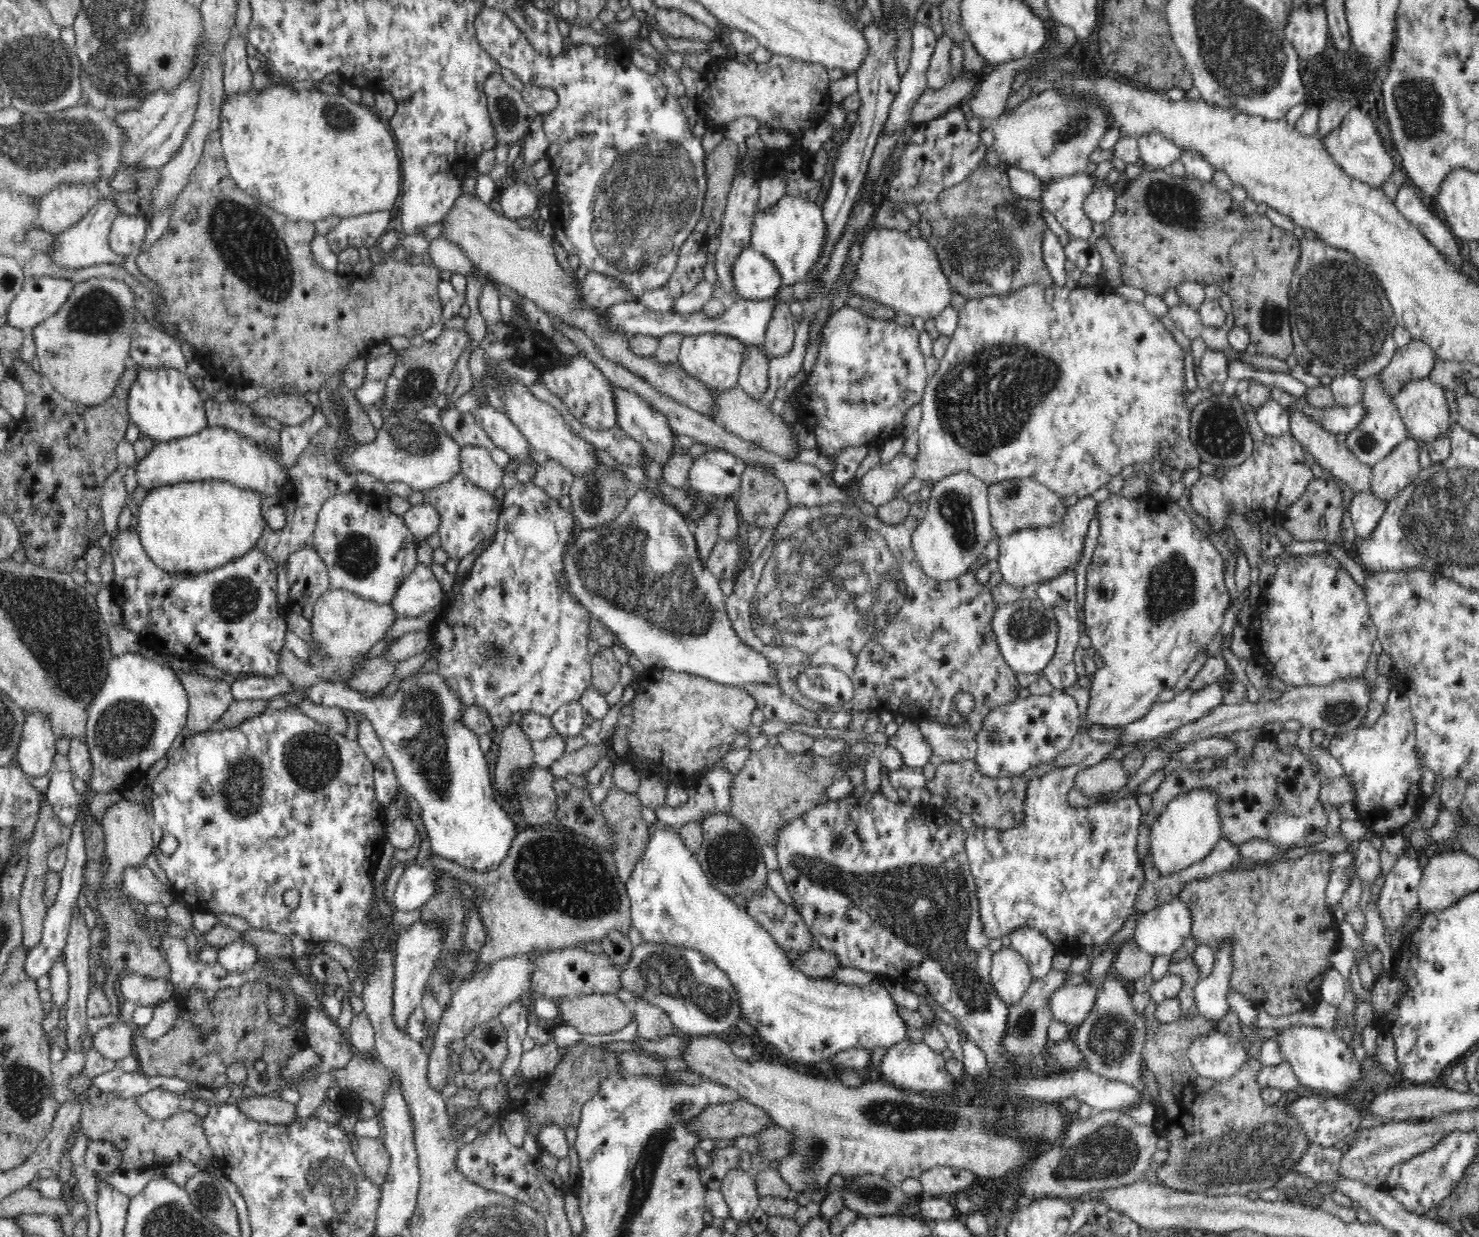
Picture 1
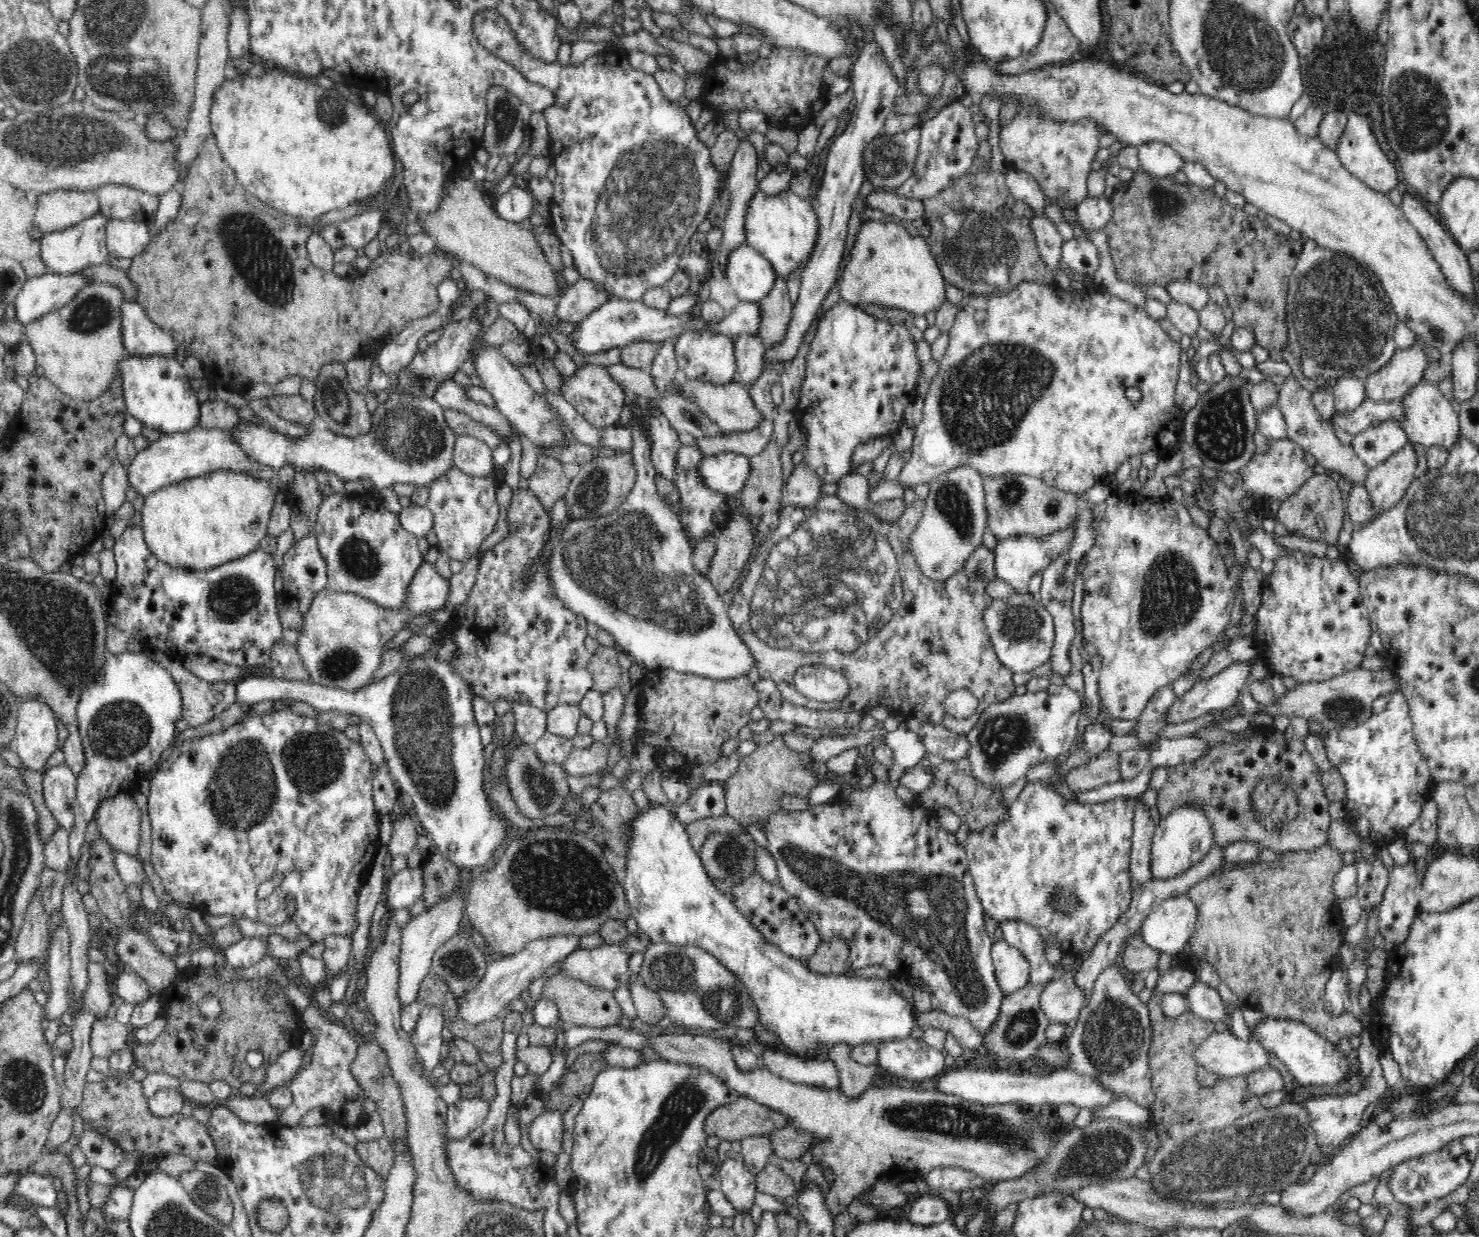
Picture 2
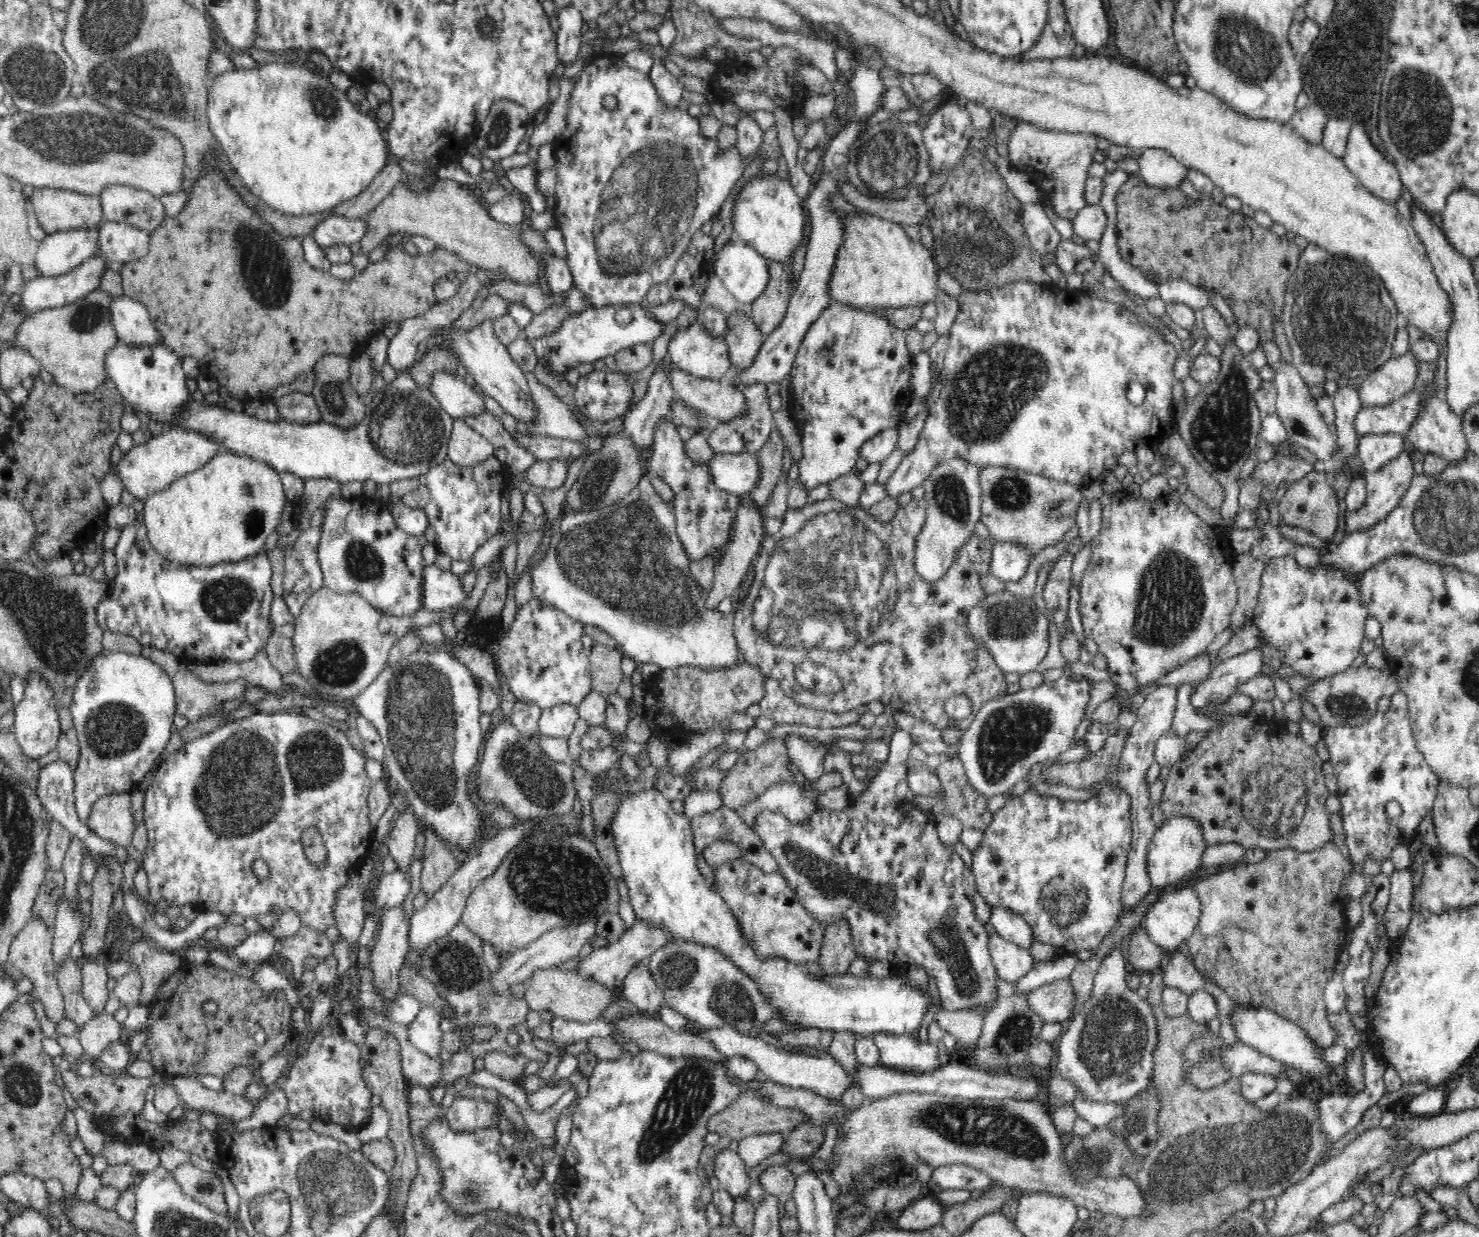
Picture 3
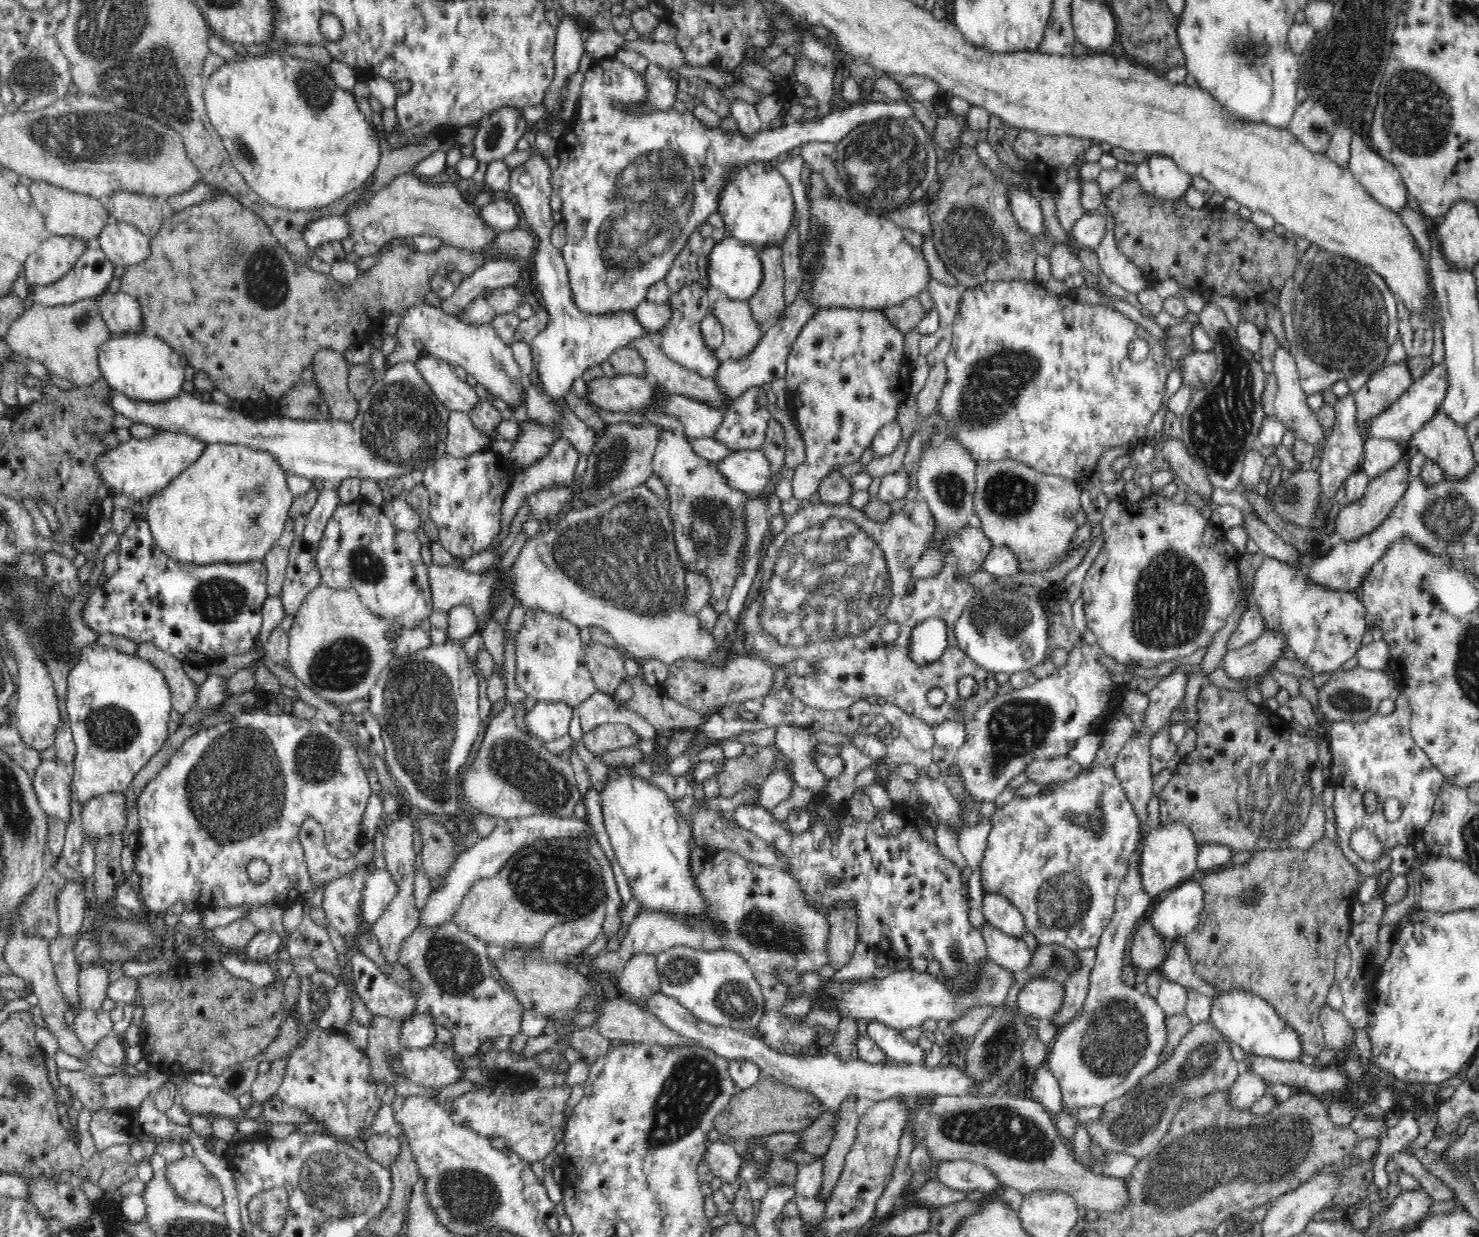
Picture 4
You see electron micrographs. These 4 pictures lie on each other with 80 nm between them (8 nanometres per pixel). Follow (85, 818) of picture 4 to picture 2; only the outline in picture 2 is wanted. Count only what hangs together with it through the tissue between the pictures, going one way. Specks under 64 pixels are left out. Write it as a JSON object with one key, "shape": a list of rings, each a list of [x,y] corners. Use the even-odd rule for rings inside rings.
{"shape":[[[129,792],[102,800],[94,817],[100,836],[111,849],[136,857],[140,848],[142,816]]]}

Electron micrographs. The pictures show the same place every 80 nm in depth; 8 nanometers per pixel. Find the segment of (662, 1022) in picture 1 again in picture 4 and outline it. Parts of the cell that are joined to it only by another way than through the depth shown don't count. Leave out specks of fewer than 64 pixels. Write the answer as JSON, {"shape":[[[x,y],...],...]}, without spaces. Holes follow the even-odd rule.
{"shape":[[[633,952],[625,963],[616,988],[621,995],[639,1004],[648,995],[661,990],[656,965],[656,957],[652,954]]]}

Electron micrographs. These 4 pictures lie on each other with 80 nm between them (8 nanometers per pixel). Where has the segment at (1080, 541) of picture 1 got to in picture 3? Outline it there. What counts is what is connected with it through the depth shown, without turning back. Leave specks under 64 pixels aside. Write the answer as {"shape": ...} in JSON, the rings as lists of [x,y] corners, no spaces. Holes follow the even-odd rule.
{"shape":[[[994,542],[991,550],[990,573],[1005,582],[1016,582],[1028,570],[1032,554],[1018,544]]]}

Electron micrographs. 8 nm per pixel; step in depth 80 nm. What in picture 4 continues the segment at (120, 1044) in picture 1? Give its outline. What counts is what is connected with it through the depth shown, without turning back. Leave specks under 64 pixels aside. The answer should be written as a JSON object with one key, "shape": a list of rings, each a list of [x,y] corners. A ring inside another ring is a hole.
{"shape":[[[87,1007],[82,1008],[80,1014],[76,1014],[73,1030],[79,1041],[92,1052],[94,1046],[104,1038],[104,1036],[114,1034],[112,1032],[113,1022],[110,1013],[101,1008],[92,1010]]]}

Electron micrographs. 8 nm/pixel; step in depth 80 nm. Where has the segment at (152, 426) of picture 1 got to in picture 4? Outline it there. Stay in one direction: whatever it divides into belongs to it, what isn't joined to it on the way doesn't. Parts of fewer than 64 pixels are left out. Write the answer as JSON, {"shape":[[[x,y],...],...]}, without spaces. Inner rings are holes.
{"shape":[[[147,326],[134,332],[112,333],[97,347],[97,364],[100,365],[101,376],[106,384],[132,399],[157,402],[160,399],[174,398],[182,392],[185,361]]]}

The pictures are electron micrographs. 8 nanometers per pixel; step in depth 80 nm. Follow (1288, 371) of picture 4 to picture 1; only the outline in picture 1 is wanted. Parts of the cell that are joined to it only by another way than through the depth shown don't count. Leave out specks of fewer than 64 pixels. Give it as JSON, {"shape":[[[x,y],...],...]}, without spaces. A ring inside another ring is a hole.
{"shape":[[[1286,408],[1290,415],[1290,434],[1300,445],[1308,450],[1316,459],[1316,463],[1322,469],[1330,470],[1339,484],[1344,484],[1346,489],[1356,492],[1370,493],[1370,480],[1372,478],[1372,467],[1360,462],[1356,455],[1345,445],[1336,440],[1336,434],[1319,427],[1307,414],[1299,408]]]}

